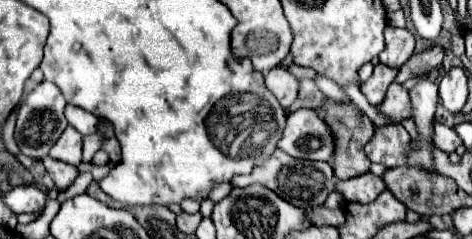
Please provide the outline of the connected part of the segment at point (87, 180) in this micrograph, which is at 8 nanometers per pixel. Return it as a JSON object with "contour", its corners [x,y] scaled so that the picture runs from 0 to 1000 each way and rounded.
{"contour":[[[189,720],[167,728],[155,770],[140,799],[123,816],[123,841],[131,849],[157,820],[180,808],[195,757],[197,741]]]}

